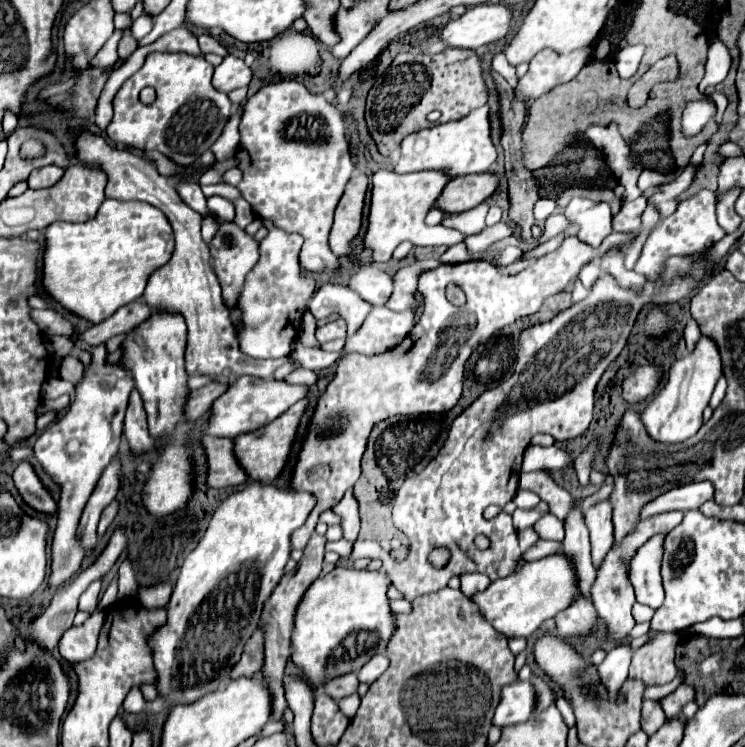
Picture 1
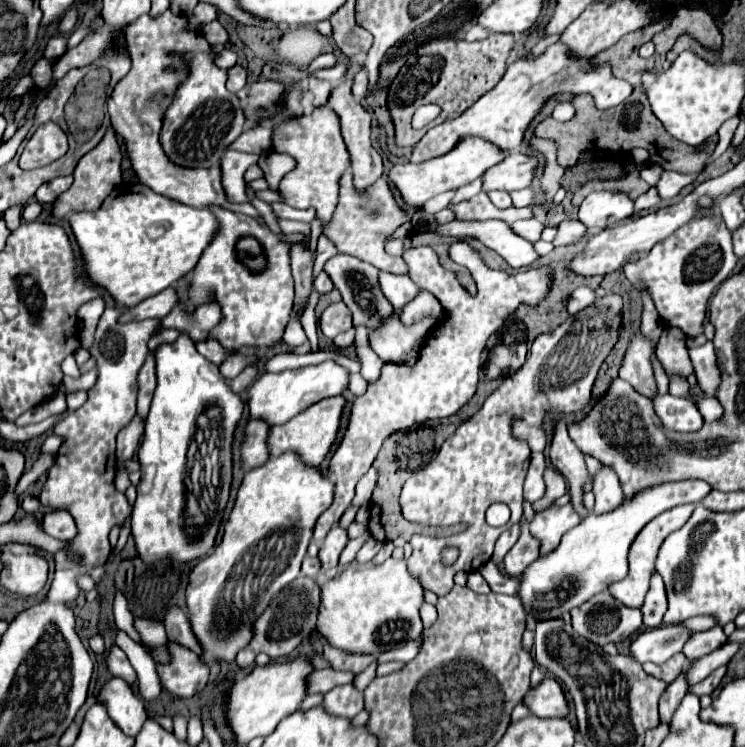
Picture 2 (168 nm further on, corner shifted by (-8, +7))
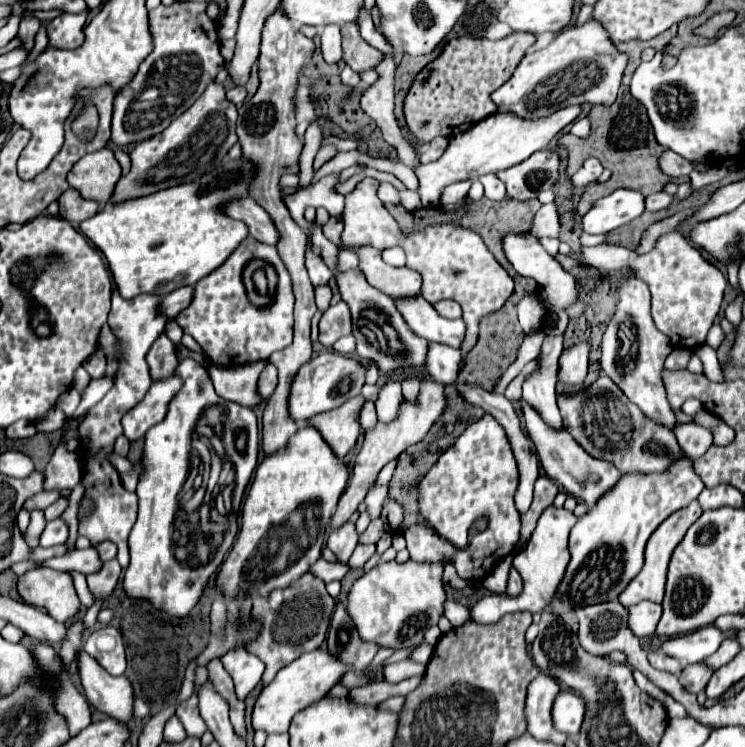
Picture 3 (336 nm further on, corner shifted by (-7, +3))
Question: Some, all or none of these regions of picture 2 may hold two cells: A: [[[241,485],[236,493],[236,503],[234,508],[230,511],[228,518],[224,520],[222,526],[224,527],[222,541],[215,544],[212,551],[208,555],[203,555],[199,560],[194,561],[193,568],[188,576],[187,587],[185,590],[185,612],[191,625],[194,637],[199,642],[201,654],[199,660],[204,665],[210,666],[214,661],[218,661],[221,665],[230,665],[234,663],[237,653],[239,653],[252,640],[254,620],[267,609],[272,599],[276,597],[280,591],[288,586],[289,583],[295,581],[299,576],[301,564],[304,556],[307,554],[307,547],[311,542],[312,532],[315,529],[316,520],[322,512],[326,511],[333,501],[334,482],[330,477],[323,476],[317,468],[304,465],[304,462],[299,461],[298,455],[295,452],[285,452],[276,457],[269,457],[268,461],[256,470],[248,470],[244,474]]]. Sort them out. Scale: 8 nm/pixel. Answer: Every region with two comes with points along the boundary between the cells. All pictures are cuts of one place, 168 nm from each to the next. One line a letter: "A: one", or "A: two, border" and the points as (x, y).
A: one

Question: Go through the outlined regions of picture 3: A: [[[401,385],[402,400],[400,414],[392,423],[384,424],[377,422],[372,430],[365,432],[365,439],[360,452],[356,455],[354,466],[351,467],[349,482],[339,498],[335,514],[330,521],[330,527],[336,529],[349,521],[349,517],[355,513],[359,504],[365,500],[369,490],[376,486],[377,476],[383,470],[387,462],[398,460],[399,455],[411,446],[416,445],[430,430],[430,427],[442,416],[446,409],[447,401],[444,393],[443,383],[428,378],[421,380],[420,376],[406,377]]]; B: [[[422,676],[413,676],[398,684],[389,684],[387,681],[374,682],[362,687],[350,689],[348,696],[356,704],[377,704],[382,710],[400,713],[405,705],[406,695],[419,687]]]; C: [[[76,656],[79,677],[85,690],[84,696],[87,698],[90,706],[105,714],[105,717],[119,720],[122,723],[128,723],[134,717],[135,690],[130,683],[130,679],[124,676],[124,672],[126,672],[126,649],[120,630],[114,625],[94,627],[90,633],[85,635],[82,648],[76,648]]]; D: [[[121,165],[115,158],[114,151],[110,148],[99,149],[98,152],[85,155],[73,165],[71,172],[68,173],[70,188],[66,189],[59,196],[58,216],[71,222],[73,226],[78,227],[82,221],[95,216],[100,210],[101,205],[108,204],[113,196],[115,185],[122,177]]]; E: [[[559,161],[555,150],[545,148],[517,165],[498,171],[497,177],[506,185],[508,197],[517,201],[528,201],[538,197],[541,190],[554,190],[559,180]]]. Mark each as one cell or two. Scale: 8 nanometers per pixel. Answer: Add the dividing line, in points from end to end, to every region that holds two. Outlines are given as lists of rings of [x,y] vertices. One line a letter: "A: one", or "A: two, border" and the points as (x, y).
A: two, border (422, 381), (415, 400), (411, 402), (404, 399)
B: two, border (405, 696), (403, 694), (394, 694), (377, 704)
C: two, border (81, 648), (102, 668), (114, 676), (123, 676)
D: two, border (70, 188), (73, 187), (87, 199), (96, 200), (100, 205)
E: one

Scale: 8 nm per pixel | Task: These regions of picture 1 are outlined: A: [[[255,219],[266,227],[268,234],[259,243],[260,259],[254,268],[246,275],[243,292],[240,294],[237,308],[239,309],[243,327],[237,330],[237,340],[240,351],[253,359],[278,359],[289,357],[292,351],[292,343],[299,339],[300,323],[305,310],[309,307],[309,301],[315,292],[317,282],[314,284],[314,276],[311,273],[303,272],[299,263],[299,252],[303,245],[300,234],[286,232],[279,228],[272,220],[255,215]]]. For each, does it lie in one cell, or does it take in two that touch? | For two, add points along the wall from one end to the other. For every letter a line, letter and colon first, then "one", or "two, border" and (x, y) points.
A: one

